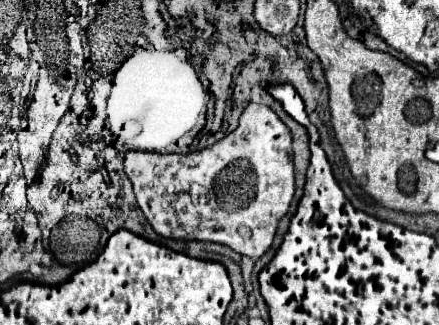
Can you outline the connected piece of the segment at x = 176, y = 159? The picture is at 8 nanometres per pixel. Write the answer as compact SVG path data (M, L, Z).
M251 101L239 119L239 127L213 147L187 155L129 149L125 153L125 173L133 183L141 211L161 237L215 241L259 259L271 247L277 223L287 213L295 193L291 131L269 105Z

